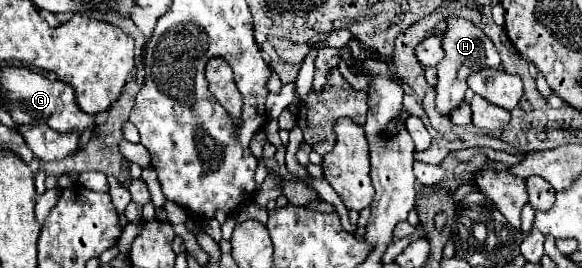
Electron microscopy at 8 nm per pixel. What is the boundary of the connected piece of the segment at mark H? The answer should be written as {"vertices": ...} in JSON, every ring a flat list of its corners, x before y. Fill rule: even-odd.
{"vertices":[[449,18,447,20,447,30,443,34,443,48,445,48,445,58,439,62,437,66,437,76,439,82,435,86,437,92,437,110,443,116,451,116,451,112,461,106,465,90,467,90,467,76,479,68,499,68,501,58,497,48,493,46,493,42,483,34,483,30,479,30,477,26,473,26,469,20,463,18]]}

